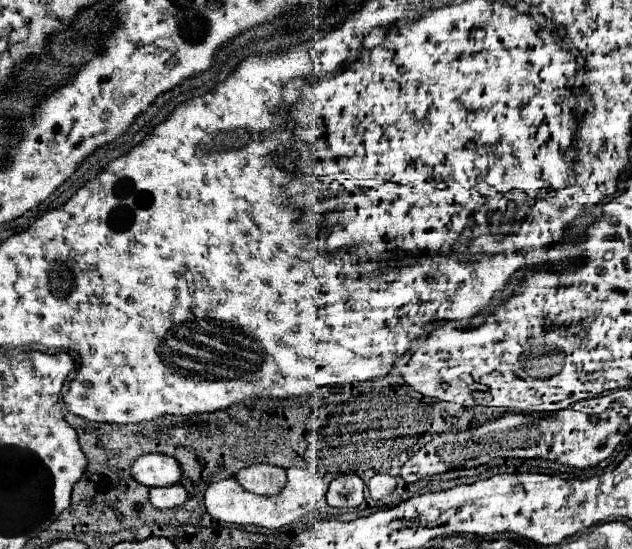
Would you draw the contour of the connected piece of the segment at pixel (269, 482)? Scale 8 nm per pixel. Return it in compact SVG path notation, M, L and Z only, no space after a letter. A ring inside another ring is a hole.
M254 464L240 470L238 480L248 492L276 496L286 486L286 470L270 464Z

